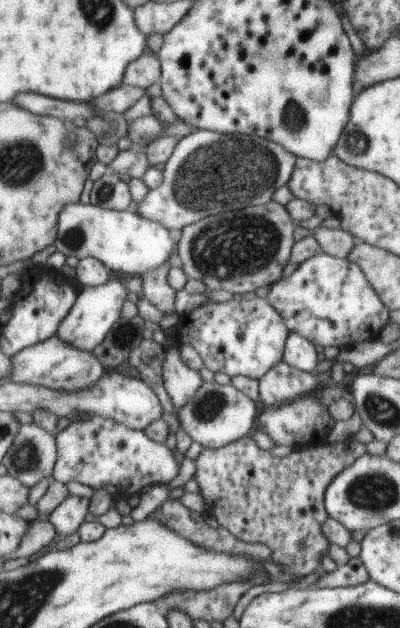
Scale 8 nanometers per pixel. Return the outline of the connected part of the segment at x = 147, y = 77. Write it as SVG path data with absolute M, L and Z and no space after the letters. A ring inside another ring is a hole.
M147 49L138 59L127 65L121 83L124 86L136 86L146 90L150 85L158 83L160 80L161 65L159 57Z

